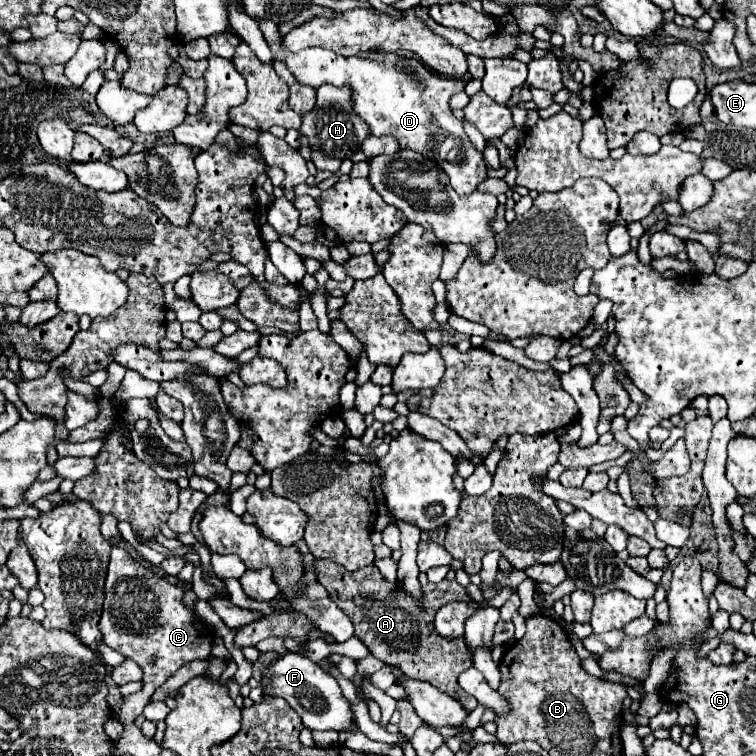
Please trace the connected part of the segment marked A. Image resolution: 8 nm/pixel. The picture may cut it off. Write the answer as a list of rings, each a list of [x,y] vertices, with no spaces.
[[[316,560],[312,564],[318,582],[328,590],[332,600],[340,604],[340,610],[352,620],[354,624],[354,636],[360,638],[368,652],[402,672],[414,672],[416,678],[430,682],[440,692],[452,696],[458,700],[466,712],[472,712],[476,708],[476,700],[468,696],[456,682],[458,674],[468,670],[472,666],[472,654],[466,646],[464,636],[458,636],[456,640],[446,640],[434,630],[434,614],[448,602],[466,602],[474,604],[472,596],[464,586],[458,582],[442,580],[440,584],[426,584],[422,586],[422,606],[420,602],[410,596],[400,582],[388,582],[380,570],[370,564],[368,568],[362,568],[358,572],[348,572],[342,566],[334,564],[332,560]]]

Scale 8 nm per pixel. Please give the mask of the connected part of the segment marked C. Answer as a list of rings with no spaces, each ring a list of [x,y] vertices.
[[[112,548],[106,576],[106,600],[100,618],[100,630],[104,642],[118,650],[122,656],[134,660],[142,668],[142,690],[126,696],[120,708],[120,720],[132,724],[150,696],[160,688],[178,668],[192,660],[206,660],[212,650],[212,632],[200,622],[200,618],[182,604],[182,588],[154,576],[134,562],[128,552]]]

